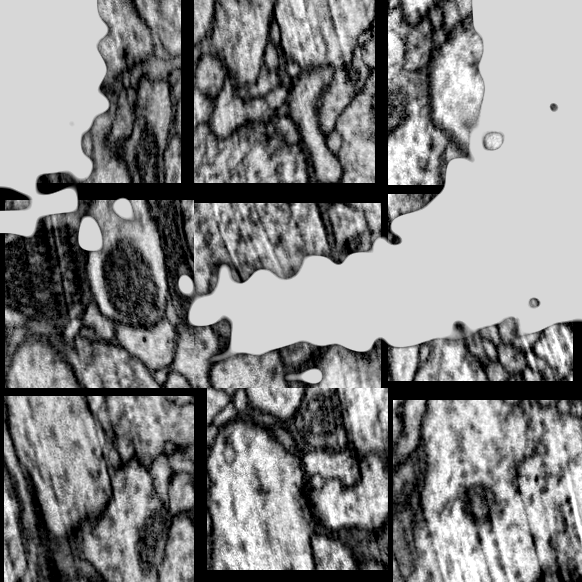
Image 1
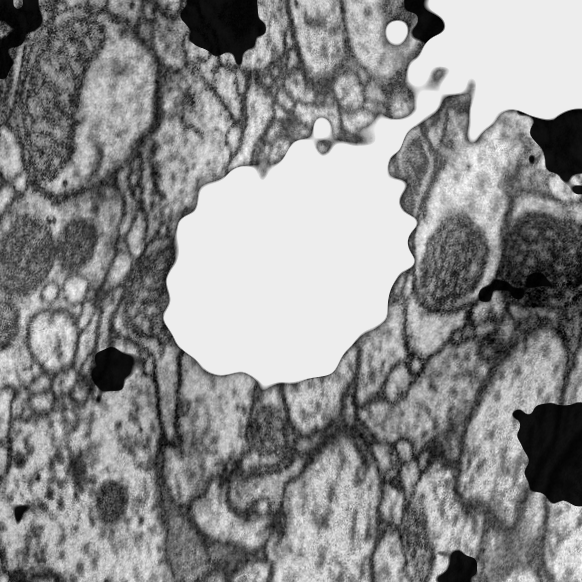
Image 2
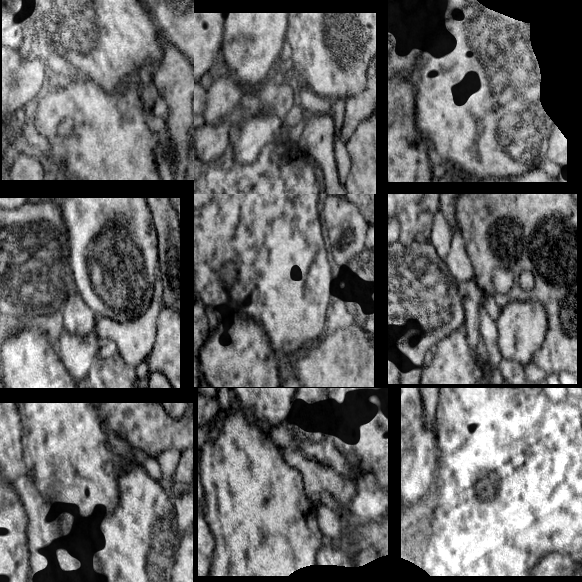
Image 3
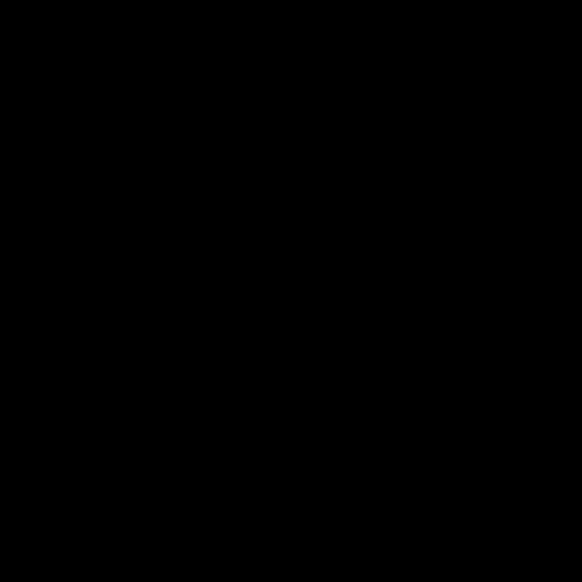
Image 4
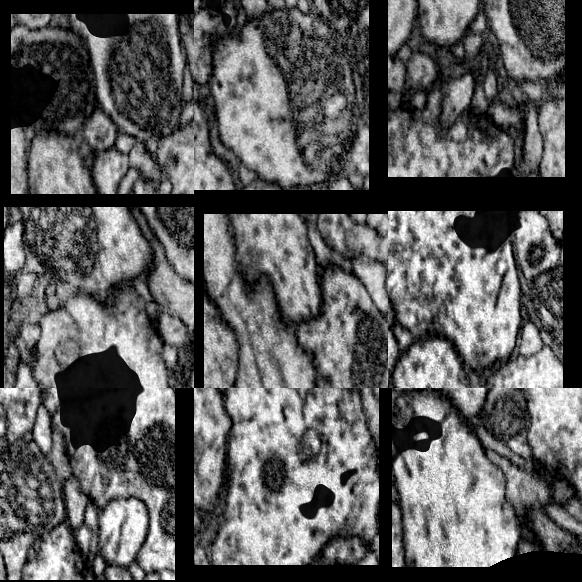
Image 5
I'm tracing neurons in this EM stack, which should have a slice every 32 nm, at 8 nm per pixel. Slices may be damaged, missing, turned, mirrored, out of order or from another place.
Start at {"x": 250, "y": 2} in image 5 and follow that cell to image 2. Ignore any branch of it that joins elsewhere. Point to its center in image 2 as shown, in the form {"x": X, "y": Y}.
{"x": 124, "y": 3}

